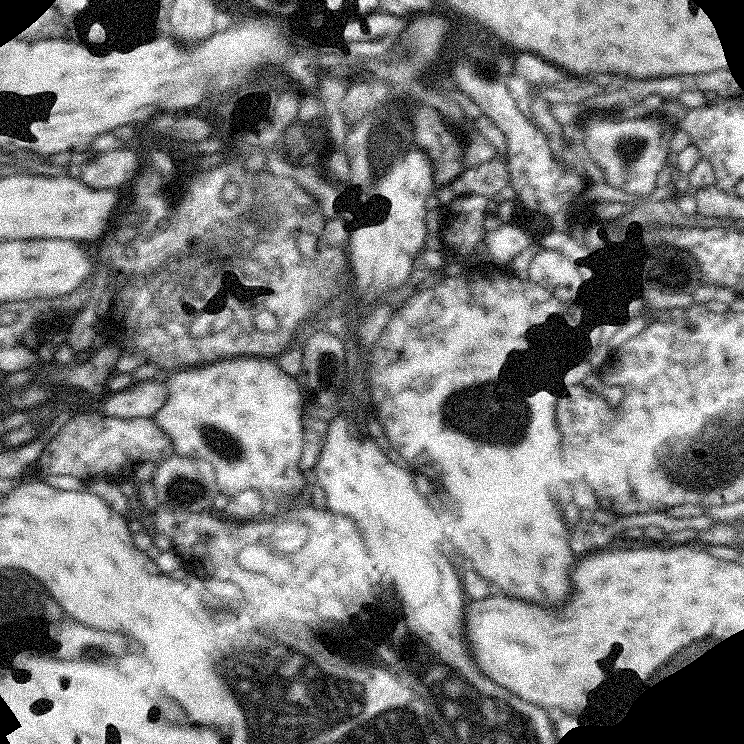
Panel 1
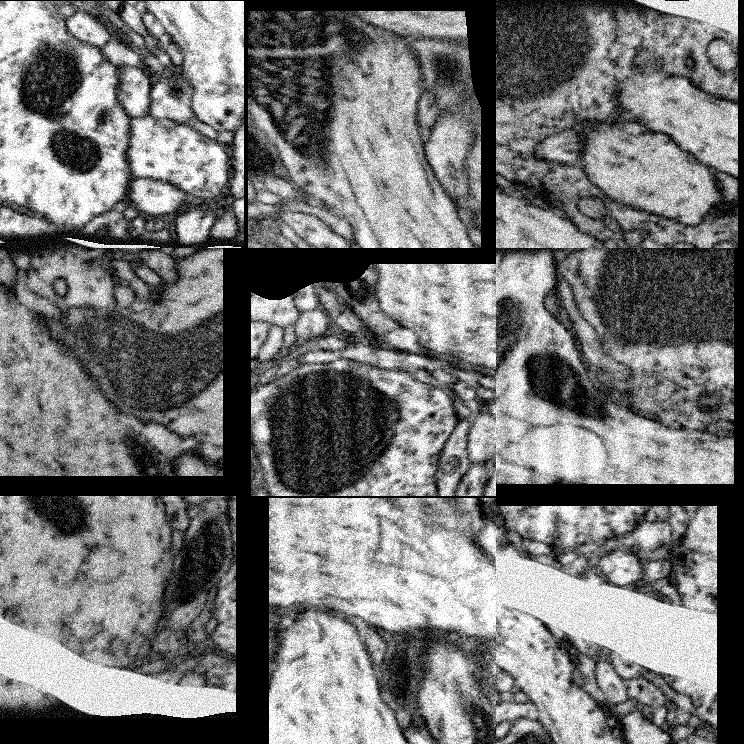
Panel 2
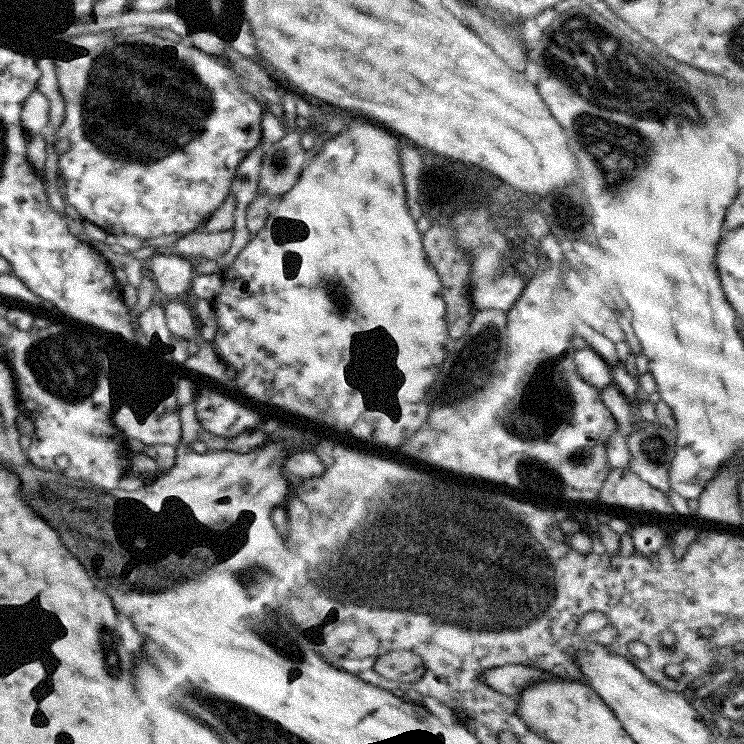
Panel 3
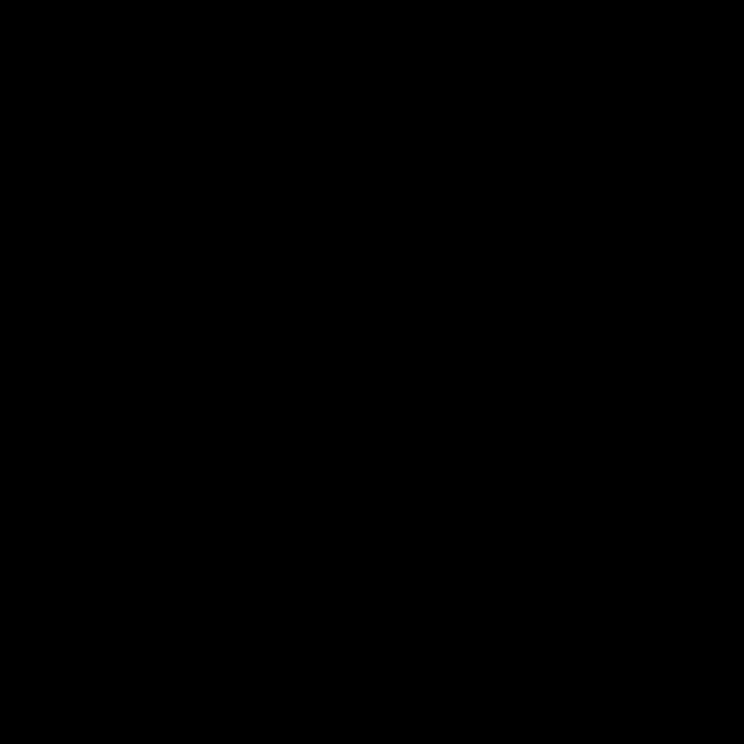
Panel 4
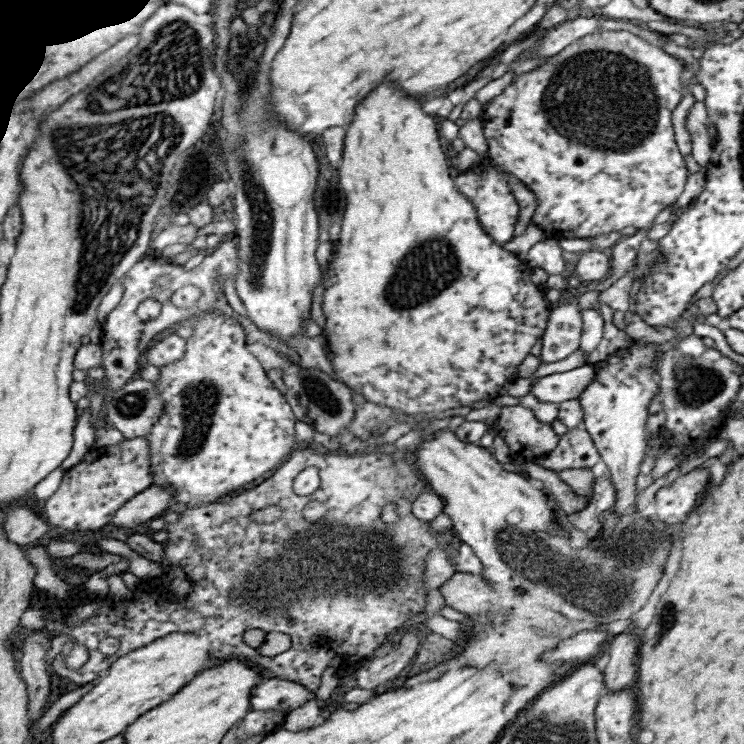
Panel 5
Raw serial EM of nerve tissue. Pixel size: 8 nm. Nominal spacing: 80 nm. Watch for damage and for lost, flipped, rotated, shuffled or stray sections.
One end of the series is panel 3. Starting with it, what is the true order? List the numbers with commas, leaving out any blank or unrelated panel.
3, 2, 5, 1

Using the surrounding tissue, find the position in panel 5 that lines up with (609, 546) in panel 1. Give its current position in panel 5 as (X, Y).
(459, 83)

